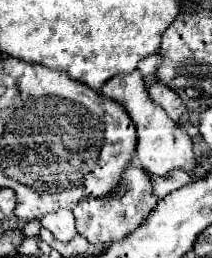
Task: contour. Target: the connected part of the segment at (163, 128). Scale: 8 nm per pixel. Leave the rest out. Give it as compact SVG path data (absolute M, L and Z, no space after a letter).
M135 70L131 74L119 74L119 76L109 78L103 84L103 88L99 90L99 94L103 94L109 100L119 102L127 110L129 118L135 122L137 148L135 148L135 154L131 160L135 166L141 166L143 170L147 170L149 174L155 174L155 176L165 176L169 170L175 170L175 168L183 168L187 172L191 168L195 168L195 152L193 152L191 136L185 132L183 126L173 122L159 104L155 104L149 98L145 80L139 70Z

